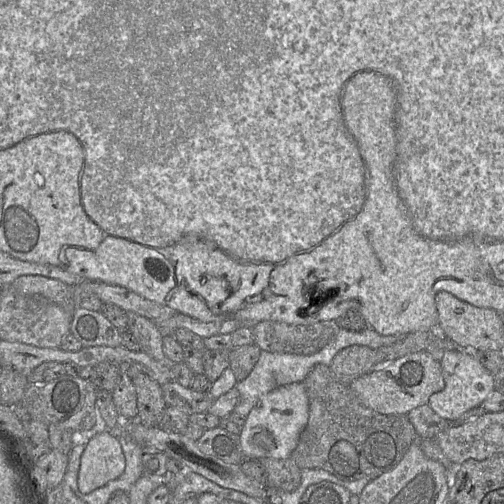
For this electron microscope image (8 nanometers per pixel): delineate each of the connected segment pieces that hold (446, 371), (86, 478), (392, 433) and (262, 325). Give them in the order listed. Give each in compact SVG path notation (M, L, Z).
M463 349L447 350L438 355L445 387L442 391L432 394L428 405L441 418L455 421L465 412L480 407L482 402L495 390L493 374L476 358L473 352Z
M99 426L93 435L78 435L78 437L87 438L87 445L81 455L77 478L78 489L81 493L90 493L122 475L125 470L125 457L118 437L113 432Z
M315 365L303 380L303 384L309 398L309 418L296 448L290 455L290 459L301 470L323 469L345 481L373 480L393 469L410 445L418 439L406 415L384 415L366 407L349 386L337 380L327 365Z
M334 320L309 325L262 321L252 328L252 332L254 344L263 351L312 355L332 342L340 329Z

